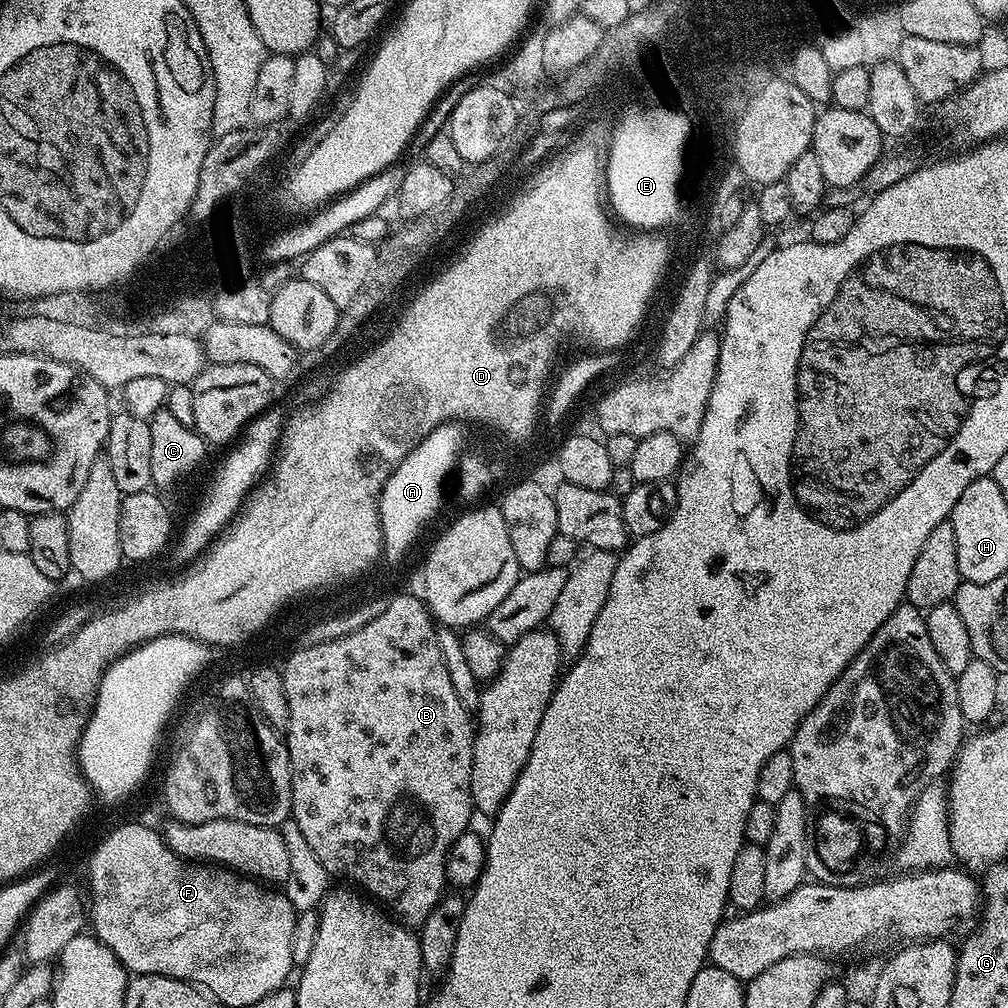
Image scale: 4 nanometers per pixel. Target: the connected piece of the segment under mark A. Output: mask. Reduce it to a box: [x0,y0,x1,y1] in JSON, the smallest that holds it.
[380,422,464,553]

